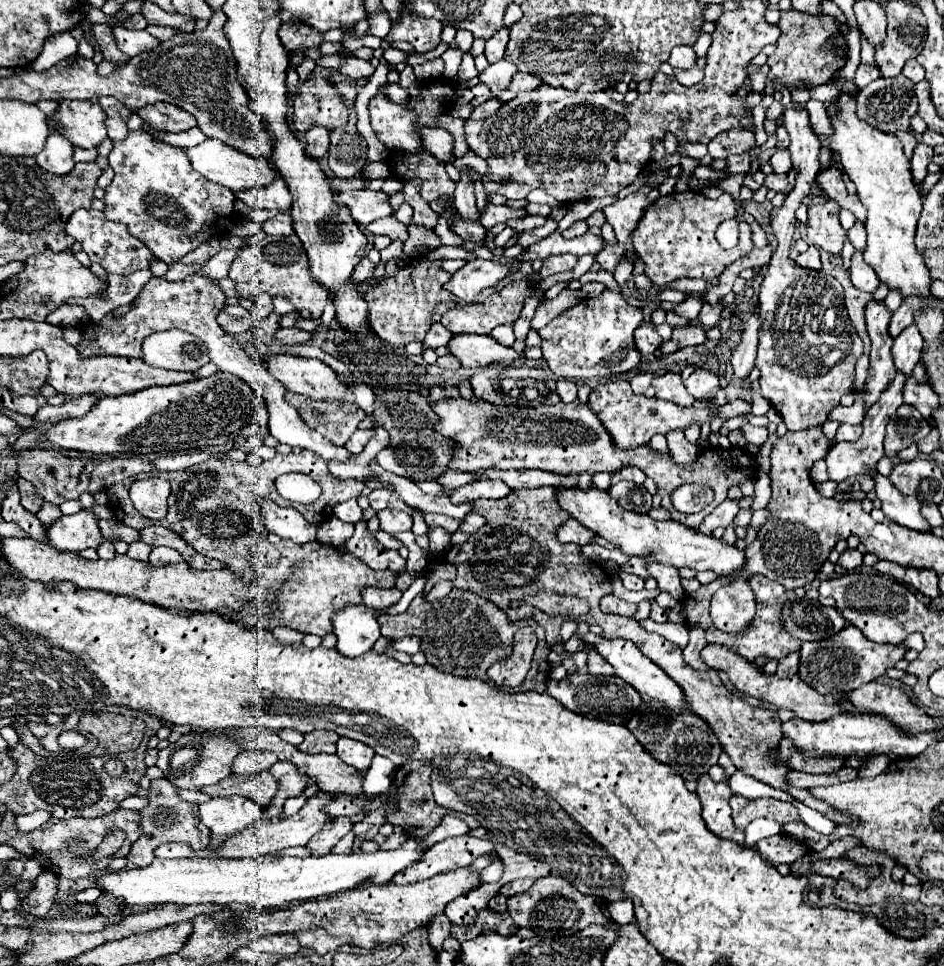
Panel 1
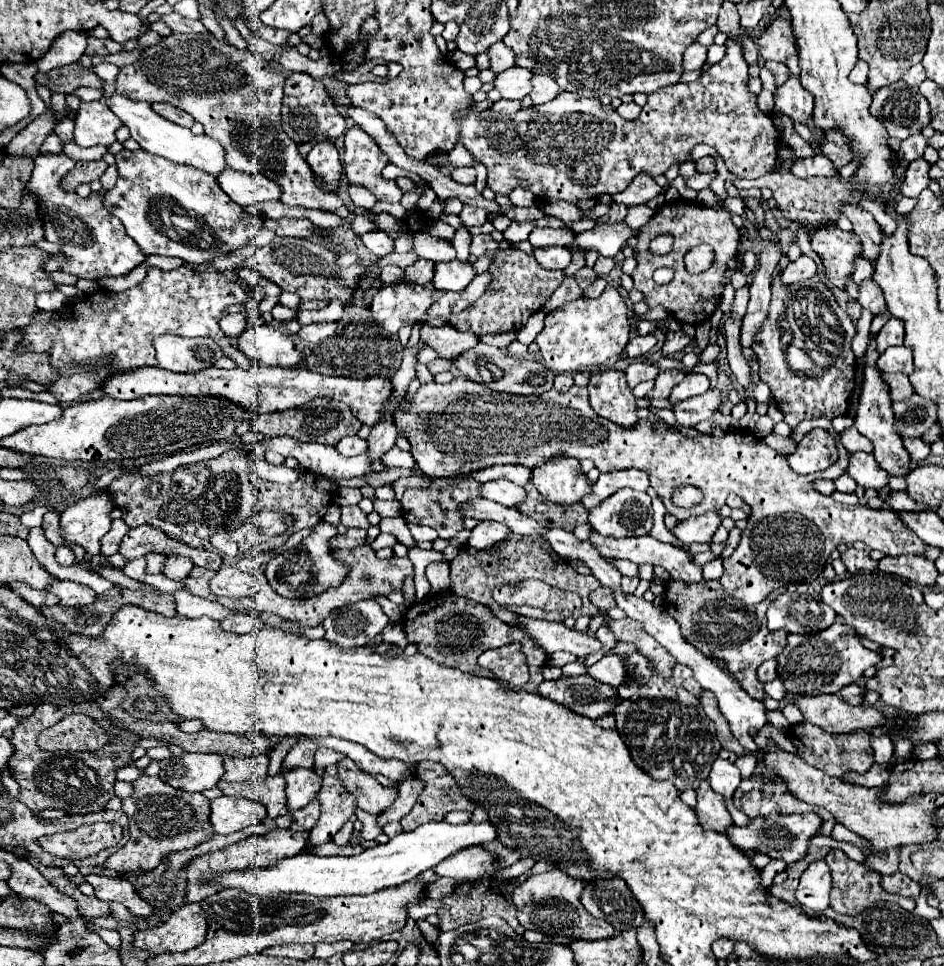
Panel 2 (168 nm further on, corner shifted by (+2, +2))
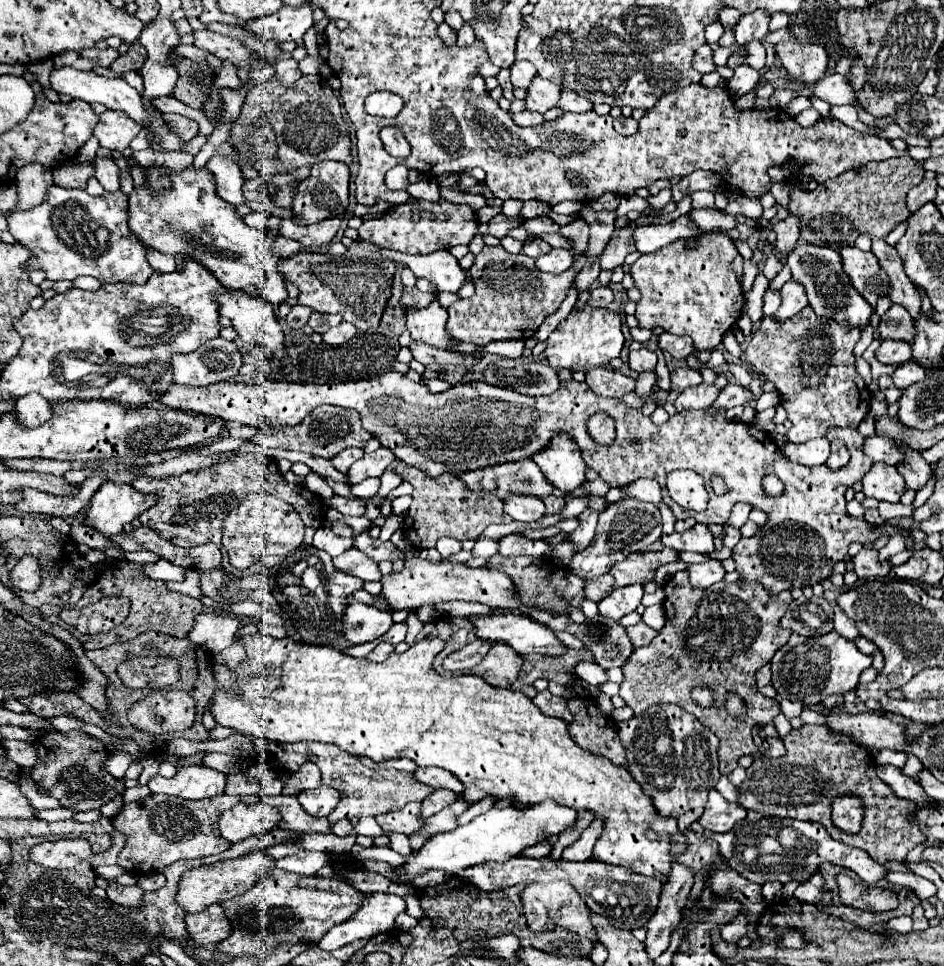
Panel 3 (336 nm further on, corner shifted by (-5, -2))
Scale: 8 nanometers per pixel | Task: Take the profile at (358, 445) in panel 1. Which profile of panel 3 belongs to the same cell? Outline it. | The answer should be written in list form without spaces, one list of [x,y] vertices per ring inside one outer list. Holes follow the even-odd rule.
[[[348,447],[344,451],[340,451],[334,459],[330,459],[330,463],[340,471],[340,473],[346,473],[350,469],[350,465],[360,459],[364,455],[364,449],[358,449],[358,447]]]

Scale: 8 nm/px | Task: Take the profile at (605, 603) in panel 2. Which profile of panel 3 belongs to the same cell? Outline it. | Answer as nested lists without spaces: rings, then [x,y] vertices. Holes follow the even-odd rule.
[[[610,573],[598,577],[598,579],[590,579],[586,583],[586,597],[594,603],[600,603],[602,599],[606,599],[610,593],[614,591],[614,577]]]

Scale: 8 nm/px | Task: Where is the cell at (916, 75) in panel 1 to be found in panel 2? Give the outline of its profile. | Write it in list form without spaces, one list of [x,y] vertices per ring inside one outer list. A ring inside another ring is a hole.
[[[913,65],[907,73],[905,73],[905,83],[915,87],[915,85],[921,85],[925,81],[925,71],[923,71],[923,65]]]

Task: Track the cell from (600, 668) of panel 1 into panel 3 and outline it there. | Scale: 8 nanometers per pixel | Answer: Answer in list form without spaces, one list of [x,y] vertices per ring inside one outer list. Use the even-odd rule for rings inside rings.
[[[684,571],[672,575],[664,583],[664,593],[666,593],[666,601],[664,601],[666,625],[658,633],[658,637],[650,643],[650,647],[634,649],[634,653],[622,665],[624,681],[620,683],[620,697],[626,701],[626,705],[630,705],[634,709],[634,715],[640,715],[646,707],[650,707],[654,703],[676,703],[676,705],[684,707],[686,711],[692,711],[708,729],[712,729],[718,735],[718,739],[720,739],[720,749],[718,749],[720,751],[720,755],[718,755],[720,773],[730,775],[730,771],[734,771],[738,767],[738,757],[756,753],[756,751],[752,751],[752,747],[740,749],[740,751],[736,749],[736,737],[740,733],[740,729],[738,729],[740,723],[748,723],[750,727],[754,727],[758,723],[762,725],[762,723],[772,721],[780,713],[778,701],[764,697],[758,691],[754,675],[760,667],[770,663],[774,653],[790,639],[790,631],[782,629],[778,619],[784,615],[786,607],[790,605],[792,595],[790,595],[790,591],[782,591],[782,595],[766,595],[766,591],[762,591],[760,587],[746,587],[746,583],[742,583],[742,581],[736,581],[736,583],[720,581],[708,589],[694,589],[694,587],[690,587]],[[718,685],[722,685],[724,693],[734,691],[748,703],[748,713],[744,717],[726,715],[722,697],[714,699],[710,709],[700,707],[700,705],[696,705],[696,701],[692,701],[692,689],[702,687],[702,689],[710,689],[714,693],[714,689],[718,689]]]

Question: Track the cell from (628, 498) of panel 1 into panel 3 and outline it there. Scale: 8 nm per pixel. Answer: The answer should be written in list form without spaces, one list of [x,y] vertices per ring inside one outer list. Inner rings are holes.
[[[636,499],[612,503],[606,511],[600,513],[600,521],[592,543],[586,547],[586,551],[580,551],[570,559],[570,571],[574,571],[574,575],[582,579],[596,579],[608,573],[616,561],[626,559],[630,553],[648,551],[660,537],[662,537],[662,519],[658,507]]]

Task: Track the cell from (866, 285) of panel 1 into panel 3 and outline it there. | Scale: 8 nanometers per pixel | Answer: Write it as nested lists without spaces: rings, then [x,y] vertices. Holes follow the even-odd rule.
[[[892,305],[882,317],[878,325],[880,337],[882,339],[904,339],[912,341],[914,337],[914,327],[912,327],[912,317],[902,305]]]

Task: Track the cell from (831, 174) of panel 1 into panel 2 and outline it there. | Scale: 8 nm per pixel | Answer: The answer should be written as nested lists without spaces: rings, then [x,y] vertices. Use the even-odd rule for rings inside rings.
[[[845,207],[843,209],[845,215],[849,217],[849,221],[853,223],[853,231],[855,235],[859,235],[861,243],[863,243],[863,257],[867,261],[871,261],[871,265],[875,265],[875,257],[879,257],[879,243],[881,243],[881,229],[875,223],[873,215],[857,209],[857,207]]]

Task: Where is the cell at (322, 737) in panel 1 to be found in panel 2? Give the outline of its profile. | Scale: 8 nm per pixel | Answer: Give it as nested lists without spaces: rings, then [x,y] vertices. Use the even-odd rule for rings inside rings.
[[[299,741],[287,755],[283,761],[283,769],[293,769],[293,767],[301,767],[301,769],[311,769],[313,767],[313,755],[315,755],[317,745],[313,741]]]

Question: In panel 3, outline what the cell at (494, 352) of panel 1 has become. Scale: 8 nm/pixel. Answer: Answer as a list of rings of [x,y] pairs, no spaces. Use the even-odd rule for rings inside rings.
[[[434,301],[430,307],[422,311],[408,311],[406,329],[412,333],[414,341],[422,341],[426,345],[450,351],[460,341],[448,333],[446,321],[448,311],[438,301]]]

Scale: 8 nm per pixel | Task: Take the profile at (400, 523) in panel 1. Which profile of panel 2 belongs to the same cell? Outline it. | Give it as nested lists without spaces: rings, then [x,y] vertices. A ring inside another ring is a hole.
[[[409,525],[409,531],[411,535],[417,539],[417,541],[435,541],[439,535],[435,529],[431,527],[419,527],[419,525]]]

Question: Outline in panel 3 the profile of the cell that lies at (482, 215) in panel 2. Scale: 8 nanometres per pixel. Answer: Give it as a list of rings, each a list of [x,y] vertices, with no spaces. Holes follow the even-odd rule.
[[[498,213],[496,217],[492,217],[488,221],[488,235],[494,235],[498,239],[506,237],[506,233],[512,229],[512,227],[518,227],[520,225],[520,217],[506,217],[504,213]]]

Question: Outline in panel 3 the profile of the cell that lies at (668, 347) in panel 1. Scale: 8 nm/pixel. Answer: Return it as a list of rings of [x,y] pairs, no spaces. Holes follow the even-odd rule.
[[[662,333],[658,337],[658,345],[660,345],[660,349],[668,351],[676,359],[684,359],[694,351],[694,343],[686,335],[678,337],[678,335],[672,335],[672,333]]]

